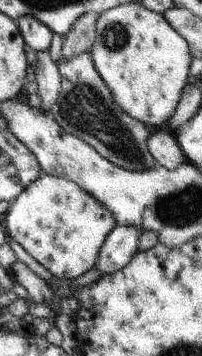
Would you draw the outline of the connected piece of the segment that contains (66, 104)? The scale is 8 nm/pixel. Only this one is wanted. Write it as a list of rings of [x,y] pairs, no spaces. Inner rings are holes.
[[[89,51],[56,62],[60,75],[60,88],[47,113],[65,133],[88,143],[101,157],[117,167],[141,171],[157,165],[146,146],[151,133],[144,123],[131,119],[111,99],[103,80],[95,71]]]

